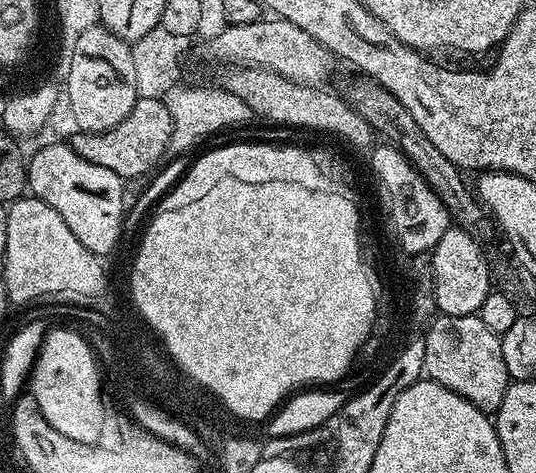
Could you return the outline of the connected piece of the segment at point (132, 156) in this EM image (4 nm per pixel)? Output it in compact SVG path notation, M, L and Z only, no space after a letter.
M139 97L128 117L116 127L103 133L79 131L69 138L68 143L74 148L76 155L88 159L88 163L108 167L123 179L145 178L161 163L162 156L170 153L173 130L171 112L163 98Z

